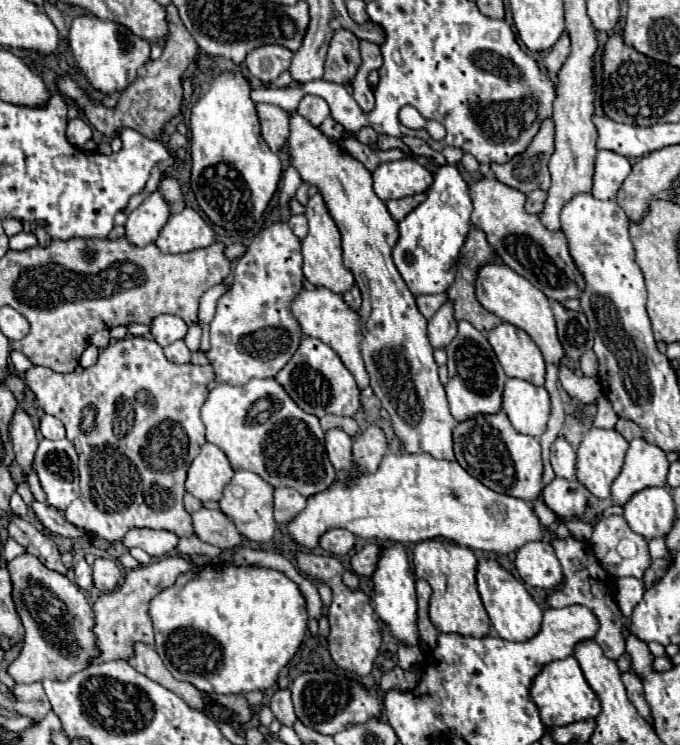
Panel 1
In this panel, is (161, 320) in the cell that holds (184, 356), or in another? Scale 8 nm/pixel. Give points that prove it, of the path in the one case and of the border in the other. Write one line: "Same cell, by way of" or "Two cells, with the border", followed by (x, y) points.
Two cells, with the border (163, 348), (166, 348), (168, 345), (170, 345), (170, 343), (173, 343), (174, 341), (180, 339), (184, 340)

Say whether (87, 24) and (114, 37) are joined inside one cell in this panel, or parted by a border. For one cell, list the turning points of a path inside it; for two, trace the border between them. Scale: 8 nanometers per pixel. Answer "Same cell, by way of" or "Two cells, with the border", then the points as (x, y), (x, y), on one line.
Same cell, by way of (95, 35)

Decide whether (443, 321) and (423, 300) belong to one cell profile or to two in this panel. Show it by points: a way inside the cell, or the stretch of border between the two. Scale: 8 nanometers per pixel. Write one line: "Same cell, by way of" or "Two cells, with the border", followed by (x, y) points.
Two cells, with the border (427, 320), (432, 319), (436, 311), (447, 300)

